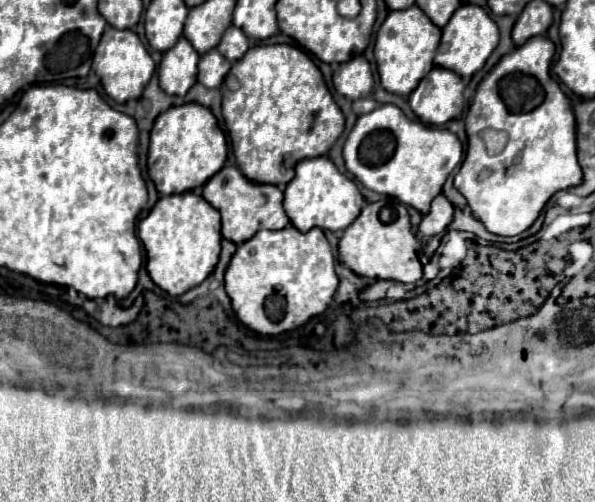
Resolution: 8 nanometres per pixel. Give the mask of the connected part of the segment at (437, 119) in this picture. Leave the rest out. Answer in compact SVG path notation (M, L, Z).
M434 66L408 100L410 108L422 122L442 126L448 120L462 116L464 82L452 70Z

